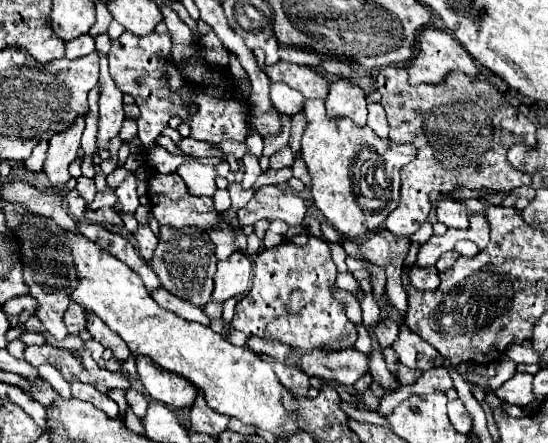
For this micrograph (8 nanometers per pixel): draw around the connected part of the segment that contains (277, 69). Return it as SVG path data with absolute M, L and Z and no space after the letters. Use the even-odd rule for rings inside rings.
M254 50L256 64L268 74L272 82L284 82L292 86L294 90L302 92L304 98L326 98L328 96L328 80L318 76L312 68L300 66L300 64L290 64L290 62L276 62L268 66L264 62L264 52Z

